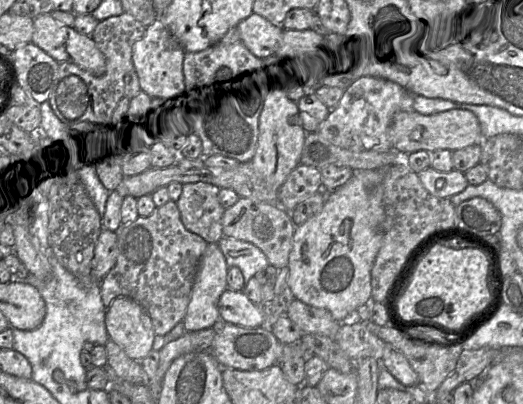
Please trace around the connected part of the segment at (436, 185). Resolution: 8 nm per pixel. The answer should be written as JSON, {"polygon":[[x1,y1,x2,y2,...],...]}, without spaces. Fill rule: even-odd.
{"polygon":[[429,167,420,171,418,177,426,190,439,199,449,199,461,193,469,185,465,174,455,169,450,172,440,172]]}

